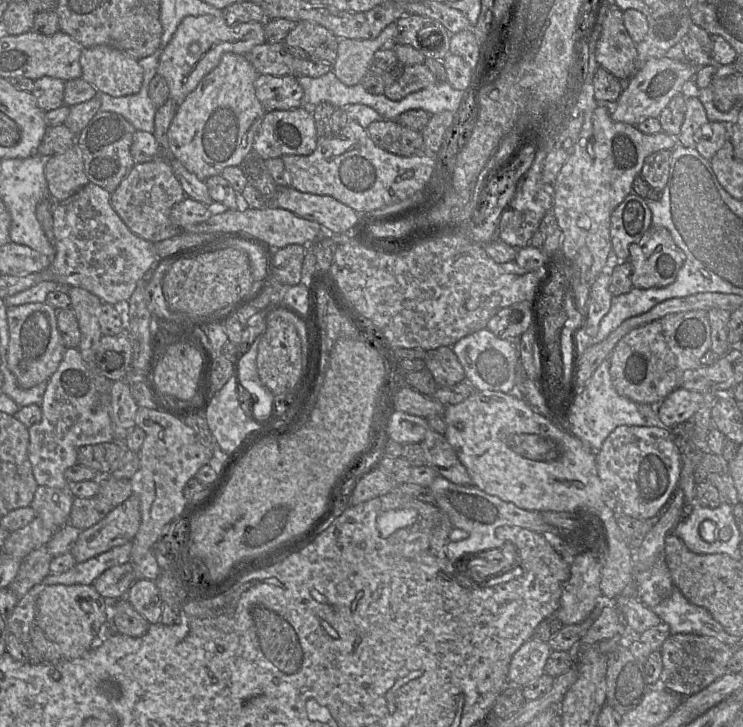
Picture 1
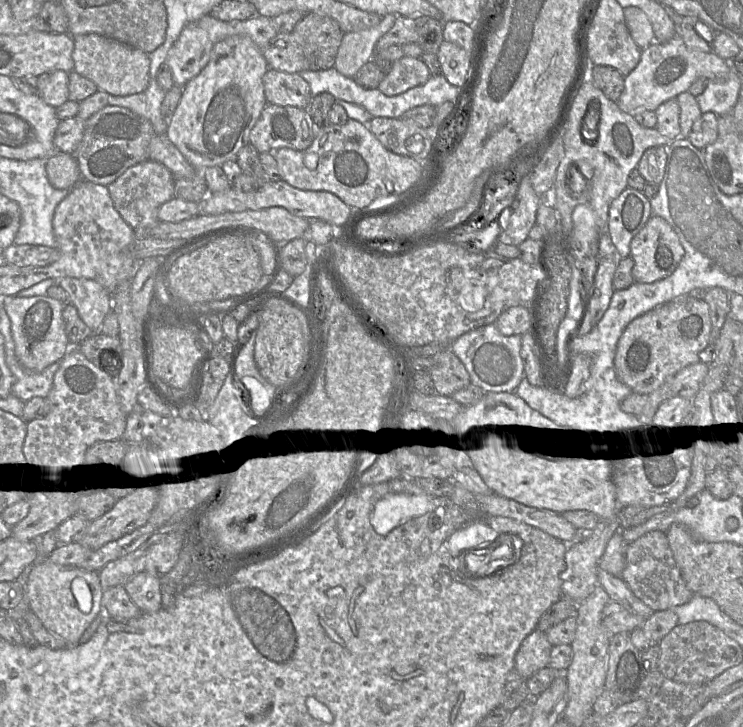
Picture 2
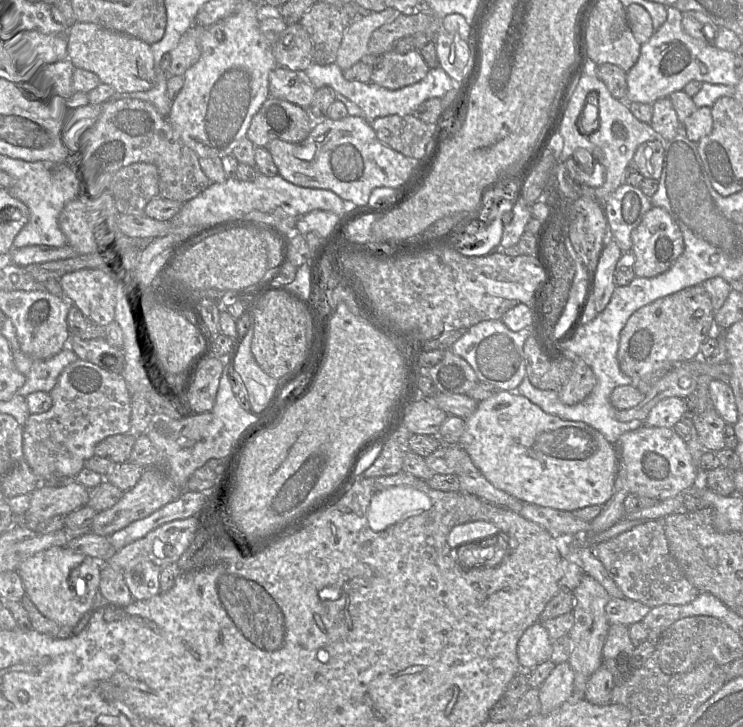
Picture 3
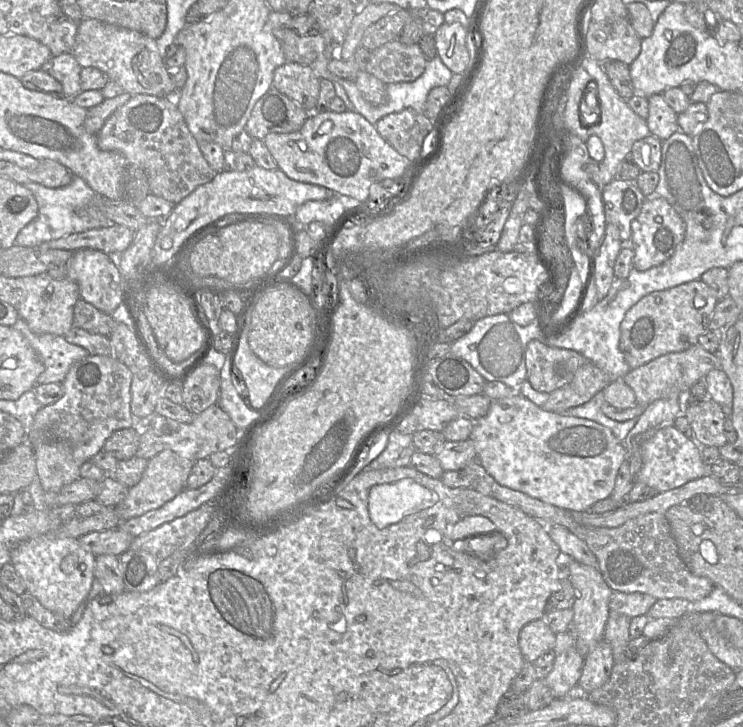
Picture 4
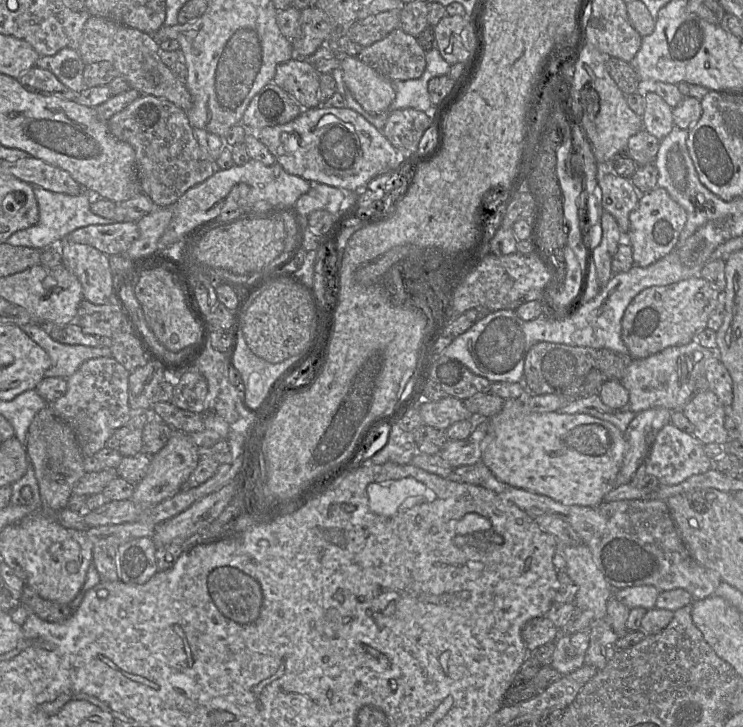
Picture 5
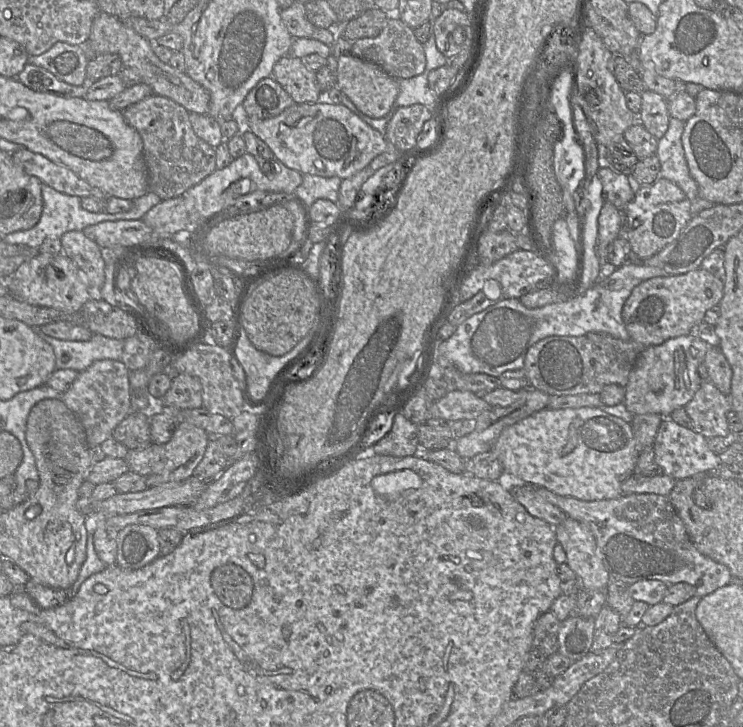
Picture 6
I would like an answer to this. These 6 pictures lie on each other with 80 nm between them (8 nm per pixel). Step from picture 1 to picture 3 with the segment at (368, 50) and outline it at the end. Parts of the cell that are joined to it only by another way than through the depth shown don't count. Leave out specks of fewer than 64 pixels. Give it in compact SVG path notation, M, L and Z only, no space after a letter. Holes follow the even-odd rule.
M387 8L380 12L367 12L358 17L345 30L338 49L336 62L342 70L352 67L368 53L368 41L371 34L380 26L392 21L400 14L394 8Z

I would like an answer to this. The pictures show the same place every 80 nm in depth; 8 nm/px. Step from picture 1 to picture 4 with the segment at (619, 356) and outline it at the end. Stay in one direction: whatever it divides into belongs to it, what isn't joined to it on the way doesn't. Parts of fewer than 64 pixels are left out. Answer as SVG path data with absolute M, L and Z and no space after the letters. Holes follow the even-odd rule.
M701 279L644 296L627 311L621 323L620 349L627 364L635 369L659 356L682 352L697 344L699 337L710 330L709 324L718 302L716 292Z

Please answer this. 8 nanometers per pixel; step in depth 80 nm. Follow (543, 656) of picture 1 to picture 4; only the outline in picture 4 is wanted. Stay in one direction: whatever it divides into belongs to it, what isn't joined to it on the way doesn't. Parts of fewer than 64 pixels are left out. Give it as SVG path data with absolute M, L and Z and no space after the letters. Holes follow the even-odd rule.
M543 618L527 623L520 631L519 645L526 663L535 662L554 647L556 634Z

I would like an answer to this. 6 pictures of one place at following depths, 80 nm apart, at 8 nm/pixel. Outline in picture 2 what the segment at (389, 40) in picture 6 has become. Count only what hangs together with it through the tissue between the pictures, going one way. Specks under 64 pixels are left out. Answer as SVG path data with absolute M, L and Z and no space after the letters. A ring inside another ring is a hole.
M403 56L392 64L391 71L378 89L386 96L396 96L427 82L431 74L420 58Z

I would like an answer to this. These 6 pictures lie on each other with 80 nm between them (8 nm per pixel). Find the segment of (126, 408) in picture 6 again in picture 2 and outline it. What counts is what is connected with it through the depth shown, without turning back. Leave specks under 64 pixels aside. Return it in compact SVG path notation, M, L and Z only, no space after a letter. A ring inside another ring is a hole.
M71 347L62 358L47 399L50 403L49 413L43 418L34 419L27 423L27 433L22 448L26 468L31 480L38 486L73 491L73 483L77 478L77 468L85 459L87 448L99 441L123 438L127 415L119 403L115 379L92 364L77 347Z

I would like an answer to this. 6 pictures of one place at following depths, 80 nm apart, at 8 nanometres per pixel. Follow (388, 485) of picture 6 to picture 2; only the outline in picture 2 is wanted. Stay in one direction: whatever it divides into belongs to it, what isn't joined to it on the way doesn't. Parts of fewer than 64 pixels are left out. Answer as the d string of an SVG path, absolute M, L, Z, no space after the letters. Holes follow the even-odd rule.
M388 494L373 507L370 523L379 535L386 535L410 519L428 513L430 504L426 494Z

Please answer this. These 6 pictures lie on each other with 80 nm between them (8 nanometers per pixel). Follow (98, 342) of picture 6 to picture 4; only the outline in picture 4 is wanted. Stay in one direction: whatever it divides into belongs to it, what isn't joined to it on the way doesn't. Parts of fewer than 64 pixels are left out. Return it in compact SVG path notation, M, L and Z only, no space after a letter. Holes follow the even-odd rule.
M20 318L12 327L26 338L44 366L36 385L62 383L70 367L89 355L87 350L69 343L64 336L33 333Z

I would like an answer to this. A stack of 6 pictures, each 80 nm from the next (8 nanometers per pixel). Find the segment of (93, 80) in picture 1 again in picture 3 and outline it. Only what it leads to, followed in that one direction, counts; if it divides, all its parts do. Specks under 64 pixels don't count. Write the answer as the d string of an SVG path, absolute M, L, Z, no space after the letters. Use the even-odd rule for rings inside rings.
M76 22L68 28L67 56L74 67L95 73L101 83L112 86L118 95L148 91L157 80L151 45L95 23Z

